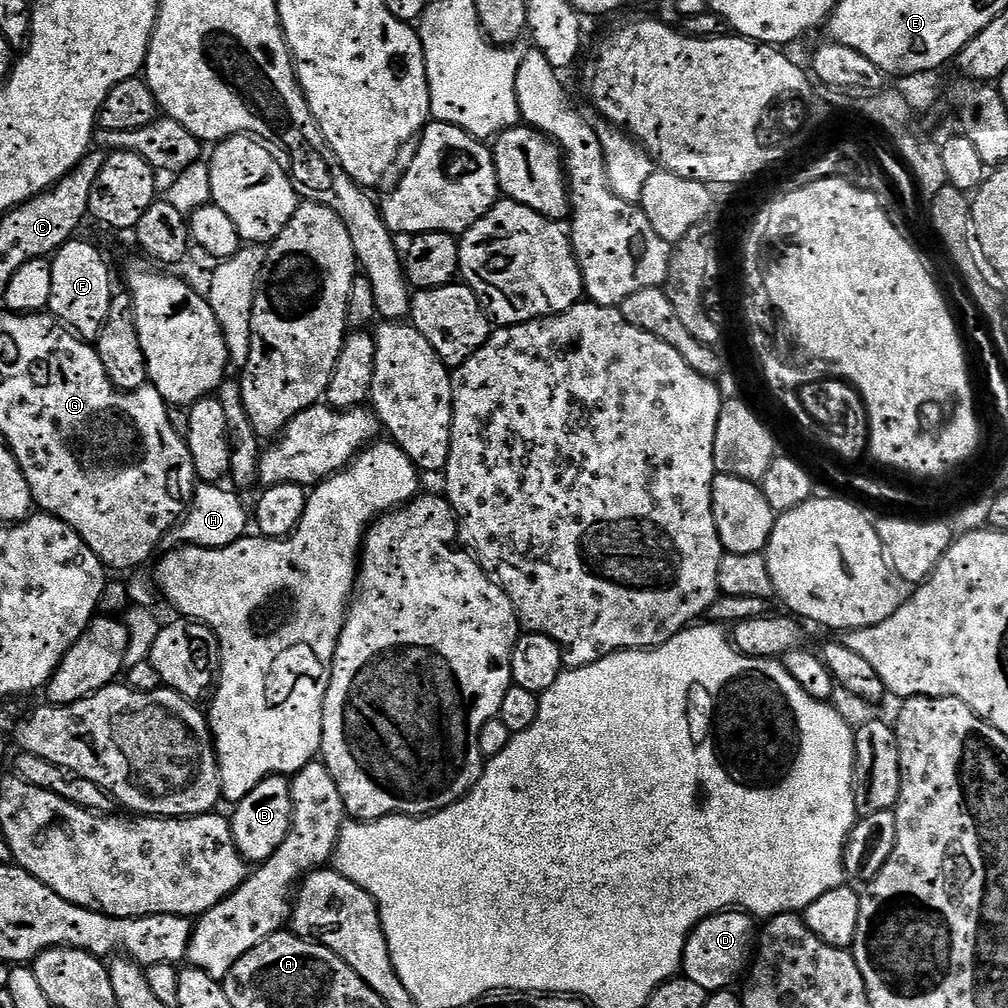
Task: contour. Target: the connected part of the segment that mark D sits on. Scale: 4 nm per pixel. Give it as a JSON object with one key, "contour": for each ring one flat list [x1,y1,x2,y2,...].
{"contour":[[725,910,701,920,684,943,683,975,698,982,709,994,732,988,735,980,745,975,754,952,752,923,753,917,743,910]]}

